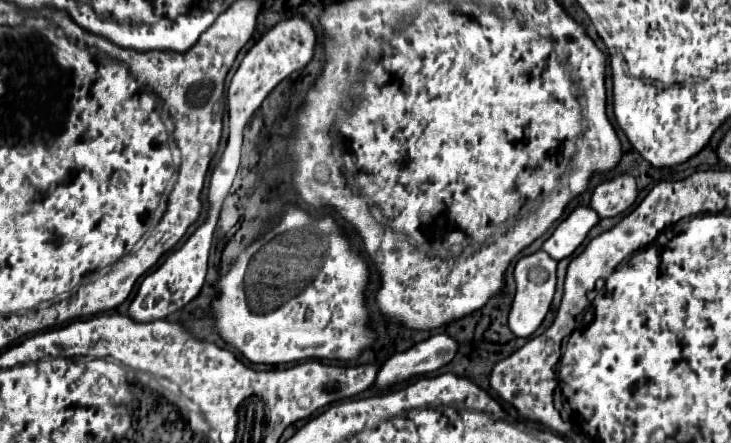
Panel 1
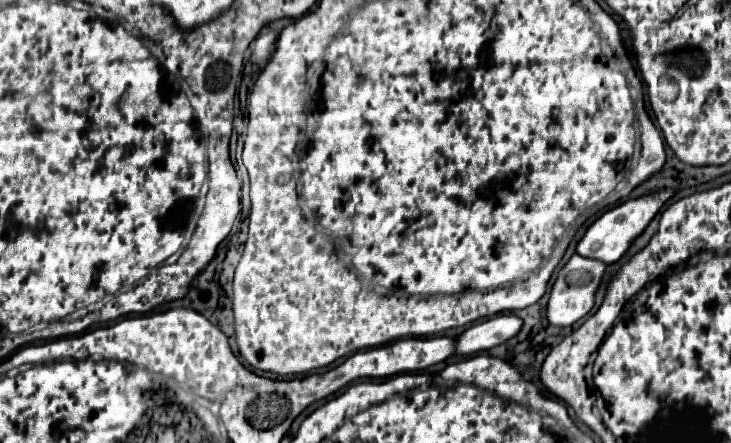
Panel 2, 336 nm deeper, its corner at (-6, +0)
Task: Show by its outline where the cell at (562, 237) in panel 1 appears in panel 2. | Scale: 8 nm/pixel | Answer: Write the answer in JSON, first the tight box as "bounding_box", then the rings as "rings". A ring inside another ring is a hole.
{"bounding_box":[577,190,673,264],"rings":[[[659,190],[653,196],[641,196],[635,200],[627,200],[611,210],[607,210],[603,216],[599,216],[583,234],[583,238],[577,242],[577,254],[585,256],[585,258],[593,258],[593,260],[603,260],[605,264],[613,264],[617,262],[625,250],[629,248],[631,240],[637,238],[645,226],[651,222],[651,218],[661,210],[663,202],[669,200],[673,196],[671,190]]]}

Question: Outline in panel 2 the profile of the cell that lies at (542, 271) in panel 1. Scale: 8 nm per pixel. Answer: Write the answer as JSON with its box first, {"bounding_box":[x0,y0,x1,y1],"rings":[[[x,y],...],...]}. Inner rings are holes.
{"bounding_box":[547,254,605,326],"rings":[[[573,254],[569,258],[569,262],[559,270],[557,280],[551,288],[549,302],[547,302],[547,320],[549,320],[549,324],[551,326],[571,326],[573,322],[581,320],[593,308],[593,294],[595,294],[595,290],[601,282],[603,272],[605,272],[603,262]]]}

